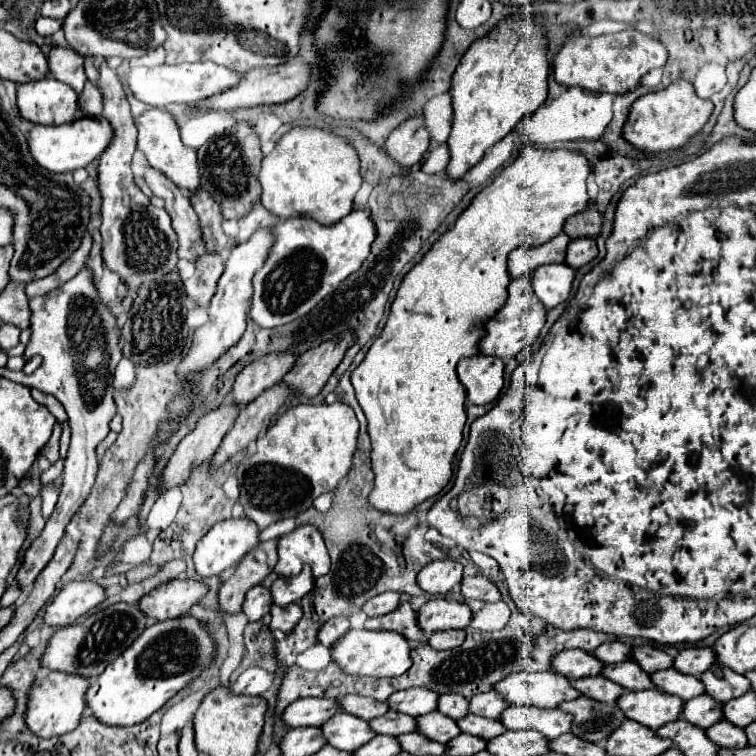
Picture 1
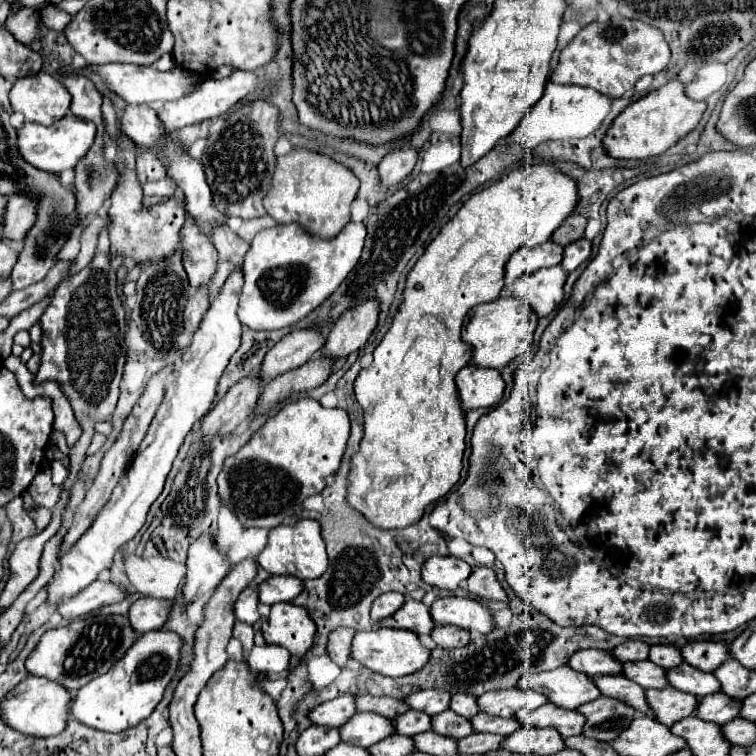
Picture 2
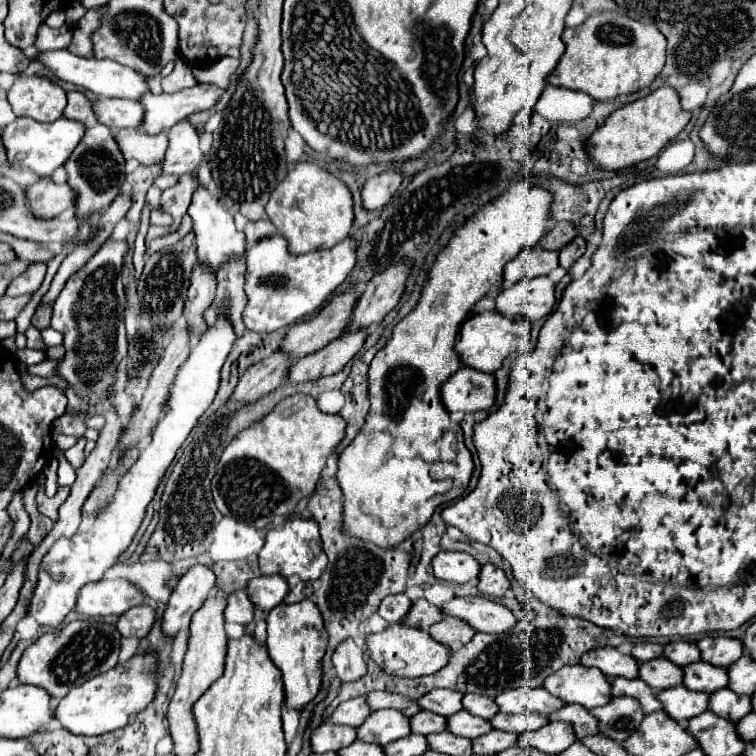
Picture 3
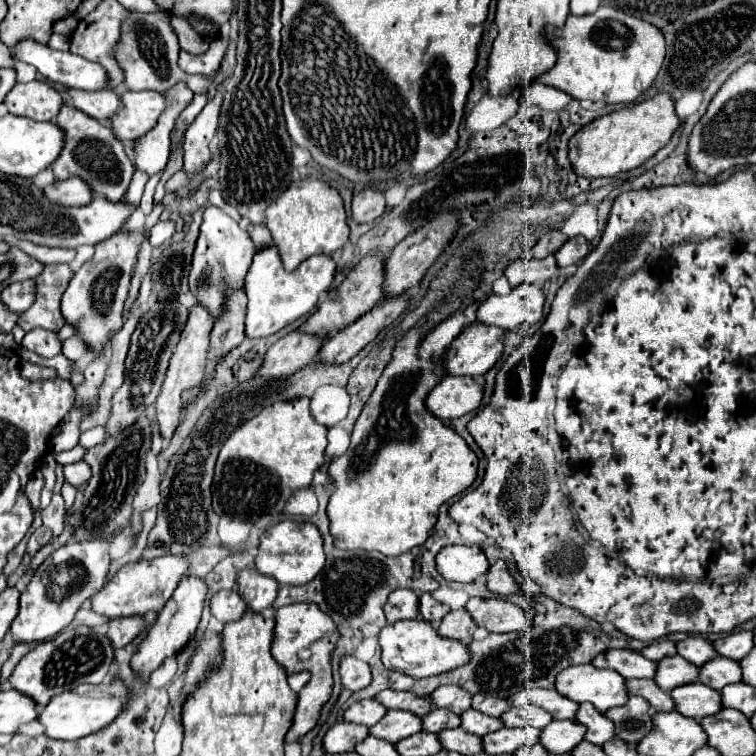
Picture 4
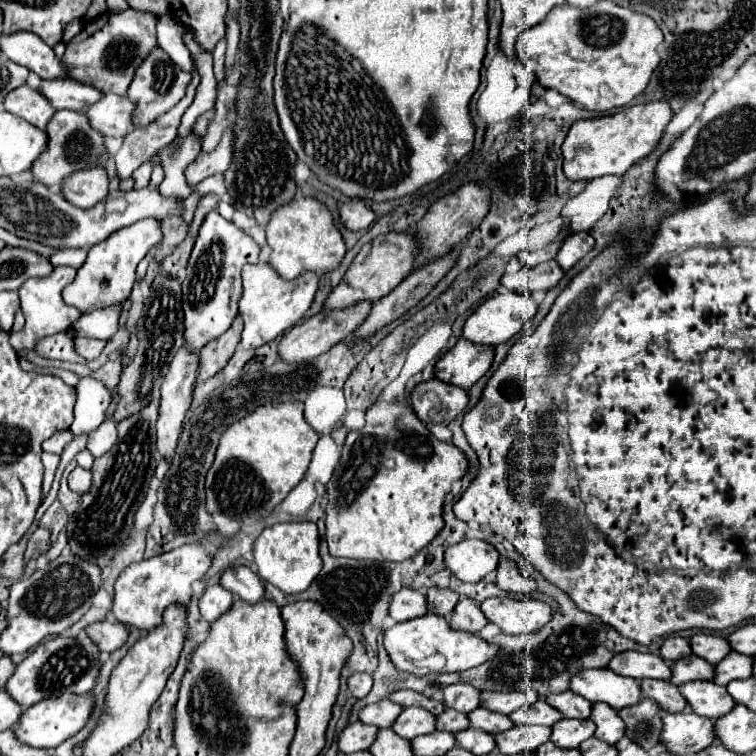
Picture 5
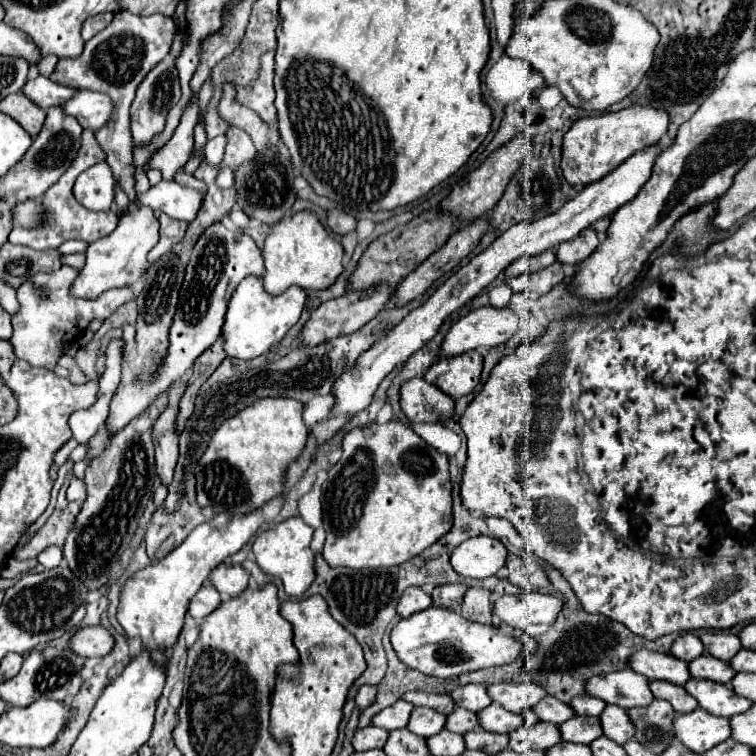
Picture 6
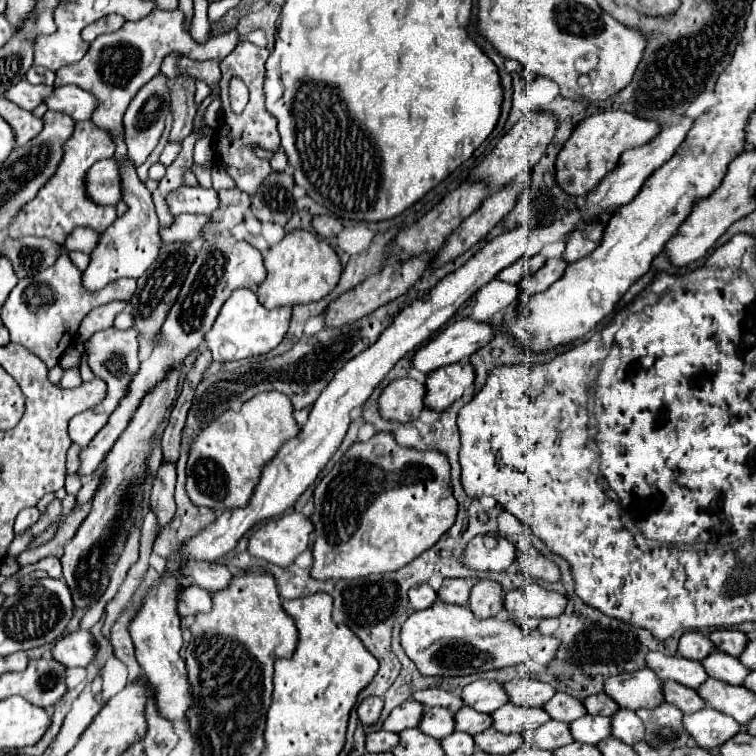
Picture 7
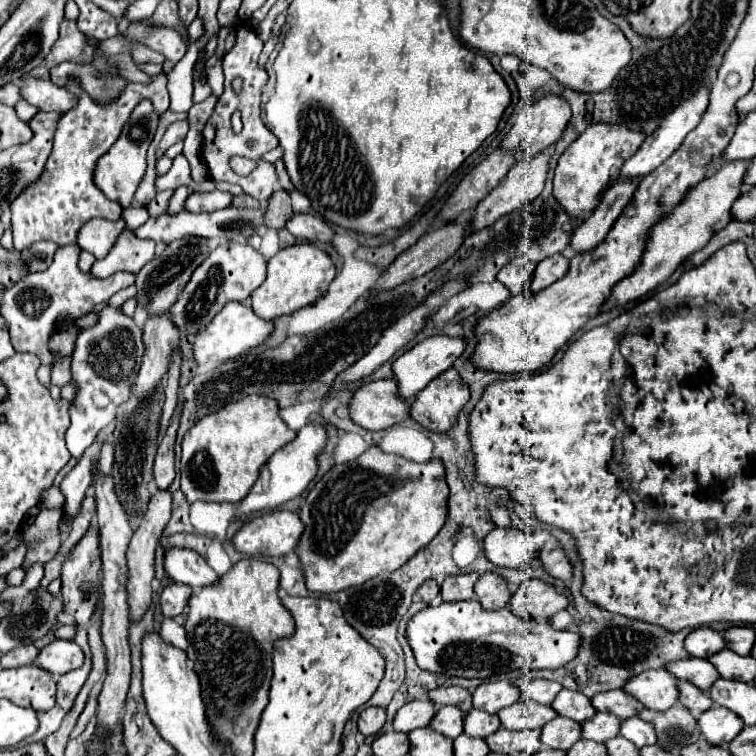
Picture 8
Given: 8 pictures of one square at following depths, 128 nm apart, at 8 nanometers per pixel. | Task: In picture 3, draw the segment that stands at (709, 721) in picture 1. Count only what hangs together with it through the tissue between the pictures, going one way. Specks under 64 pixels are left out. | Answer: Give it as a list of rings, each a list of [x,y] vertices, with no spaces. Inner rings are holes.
[[[722,688],[714,694],[710,694],[710,710],[718,716],[738,722],[746,714],[752,712],[752,698],[746,694],[734,694],[732,690]]]

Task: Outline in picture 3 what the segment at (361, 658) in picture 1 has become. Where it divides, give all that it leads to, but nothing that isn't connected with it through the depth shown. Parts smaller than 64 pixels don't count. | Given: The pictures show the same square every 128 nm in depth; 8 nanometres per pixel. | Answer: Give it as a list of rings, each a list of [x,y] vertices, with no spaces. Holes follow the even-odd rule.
[[[392,624],[380,634],[370,634],[366,638],[366,642],[372,652],[370,656],[374,658],[374,662],[388,674],[402,676],[402,678],[420,678],[420,676],[434,674],[440,668],[444,668],[452,656],[452,650],[448,646],[432,640],[432,636],[428,632],[424,632],[422,628],[404,626],[404,624]]]

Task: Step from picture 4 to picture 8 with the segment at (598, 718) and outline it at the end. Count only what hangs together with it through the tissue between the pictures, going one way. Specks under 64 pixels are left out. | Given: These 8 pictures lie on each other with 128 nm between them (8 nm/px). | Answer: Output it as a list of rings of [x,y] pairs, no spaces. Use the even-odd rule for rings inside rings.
[[[638,716],[624,720],[622,728],[620,728],[620,734],[624,738],[628,738],[632,744],[636,744],[638,748],[656,744],[656,730],[654,730],[654,726],[650,722],[644,722]]]

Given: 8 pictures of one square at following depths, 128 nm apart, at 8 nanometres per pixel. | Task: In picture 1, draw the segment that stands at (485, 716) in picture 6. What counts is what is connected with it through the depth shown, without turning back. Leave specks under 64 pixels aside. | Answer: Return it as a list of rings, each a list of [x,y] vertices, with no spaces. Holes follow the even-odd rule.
[[[434,710],[418,718],[418,732],[422,732],[430,740],[446,744],[460,734],[460,728],[456,720],[450,720],[446,714],[440,714],[438,710]]]

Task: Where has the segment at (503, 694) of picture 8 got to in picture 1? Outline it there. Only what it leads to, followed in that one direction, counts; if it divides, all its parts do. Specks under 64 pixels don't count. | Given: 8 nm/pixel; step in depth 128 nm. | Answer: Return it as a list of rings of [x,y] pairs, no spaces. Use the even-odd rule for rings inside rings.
[[[410,688],[410,690],[394,692],[388,698],[388,706],[396,712],[404,712],[404,714],[418,718],[428,712],[434,712],[438,708],[438,698],[440,698],[440,694],[434,694],[432,690]]]

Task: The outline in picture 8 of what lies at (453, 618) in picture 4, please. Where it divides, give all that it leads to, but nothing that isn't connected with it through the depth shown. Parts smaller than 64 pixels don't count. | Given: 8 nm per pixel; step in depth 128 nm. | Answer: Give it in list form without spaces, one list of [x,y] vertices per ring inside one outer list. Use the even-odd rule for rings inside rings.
[[[486,572],[478,578],[476,586],[474,586],[476,598],[482,604],[482,608],[486,610],[498,610],[508,606],[512,592],[508,590],[508,582],[496,574],[496,572]]]

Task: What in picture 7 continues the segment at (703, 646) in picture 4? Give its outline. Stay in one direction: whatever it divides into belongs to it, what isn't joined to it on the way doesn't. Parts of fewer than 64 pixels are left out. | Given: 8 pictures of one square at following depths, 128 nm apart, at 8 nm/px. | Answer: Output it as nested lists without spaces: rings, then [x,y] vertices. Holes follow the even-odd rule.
[[[716,630],[710,634],[710,640],[714,642],[714,646],[730,656],[740,656],[748,644],[748,634],[740,632],[740,630]]]

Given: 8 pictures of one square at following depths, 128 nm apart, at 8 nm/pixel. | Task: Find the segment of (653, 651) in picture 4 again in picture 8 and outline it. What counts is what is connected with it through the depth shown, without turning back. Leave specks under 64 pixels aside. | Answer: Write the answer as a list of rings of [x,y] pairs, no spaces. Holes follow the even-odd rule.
[[[706,626],[692,630],[686,638],[686,650],[690,652],[690,656],[696,656],[696,658],[710,658],[722,648],[726,648],[724,636],[718,630],[712,630]],[[702,654],[708,654],[708,656],[702,656]]]

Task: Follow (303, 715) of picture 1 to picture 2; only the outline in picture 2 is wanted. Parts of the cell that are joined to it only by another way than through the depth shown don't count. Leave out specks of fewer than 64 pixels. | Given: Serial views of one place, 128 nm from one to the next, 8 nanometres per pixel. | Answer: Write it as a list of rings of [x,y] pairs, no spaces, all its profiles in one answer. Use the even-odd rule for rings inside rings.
[[[344,694],[344,696],[338,696],[330,702],[324,702],[320,704],[318,708],[312,710],[310,718],[314,724],[320,724],[320,726],[334,726],[334,728],[340,728],[344,726],[342,720],[350,720],[354,714],[356,714],[356,702],[354,702],[354,696],[352,694]]]

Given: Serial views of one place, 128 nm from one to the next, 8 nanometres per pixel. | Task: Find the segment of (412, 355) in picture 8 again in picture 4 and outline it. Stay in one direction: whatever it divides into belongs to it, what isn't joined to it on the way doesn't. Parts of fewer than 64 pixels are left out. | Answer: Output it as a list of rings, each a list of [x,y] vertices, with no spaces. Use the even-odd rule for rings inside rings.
[[[520,284],[508,296],[490,294],[476,312],[476,322],[498,326],[506,332],[518,328],[522,322],[538,322],[542,318],[544,292],[538,284]]]

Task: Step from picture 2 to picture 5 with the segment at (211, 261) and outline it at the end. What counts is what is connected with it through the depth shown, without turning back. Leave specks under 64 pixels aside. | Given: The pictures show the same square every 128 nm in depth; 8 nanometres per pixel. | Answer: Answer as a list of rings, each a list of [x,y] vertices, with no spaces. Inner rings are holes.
[[[184,346],[178,350],[178,354],[174,356],[170,370],[162,382],[162,400],[160,400],[160,416],[156,422],[156,430],[158,430],[158,452],[172,462],[176,446],[178,446],[178,438],[182,434],[182,424],[184,424],[184,416],[190,408],[192,402],[192,386],[196,380],[196,372],[198,372],[198,356],[190,354]]]

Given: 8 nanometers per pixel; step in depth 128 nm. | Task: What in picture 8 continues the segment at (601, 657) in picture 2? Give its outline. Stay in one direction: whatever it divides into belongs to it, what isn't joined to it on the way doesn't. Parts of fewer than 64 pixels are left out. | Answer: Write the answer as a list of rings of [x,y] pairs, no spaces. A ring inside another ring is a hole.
[[[686,658],[682,662],[674,662],[674,666],[666,666],[668,672],[672,672],[676,678],[680,680],[688,680],[696,686],[700,686],[700,690],[710,690],[710,686],[720,678],[718,670],[712,666],[710,660],[704,658]]]

